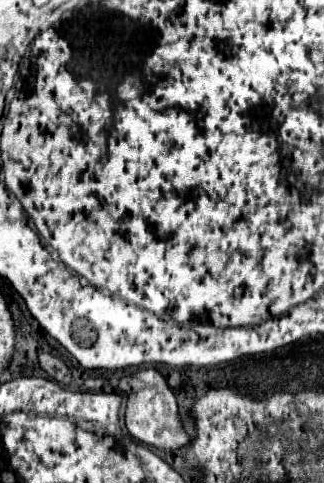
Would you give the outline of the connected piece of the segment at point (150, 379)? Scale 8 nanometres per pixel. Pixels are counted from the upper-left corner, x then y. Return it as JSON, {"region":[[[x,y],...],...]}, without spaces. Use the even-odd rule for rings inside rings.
{"region":[[[144,368],[144,370],[138,370],[130,376],[124,376],[120,380],[120,390],[126,392],[126,396],[128,396],[126,428],[128,428],[132,438],[136,438],[148,446],[162,448],[162,450],[182,448],[190,442],[188,434],[184,432],[184,428],[180,424],[176,398],[174,398],[170,386],[166,384],[166,380],[162,378],[162,374],[158,370]]]}

